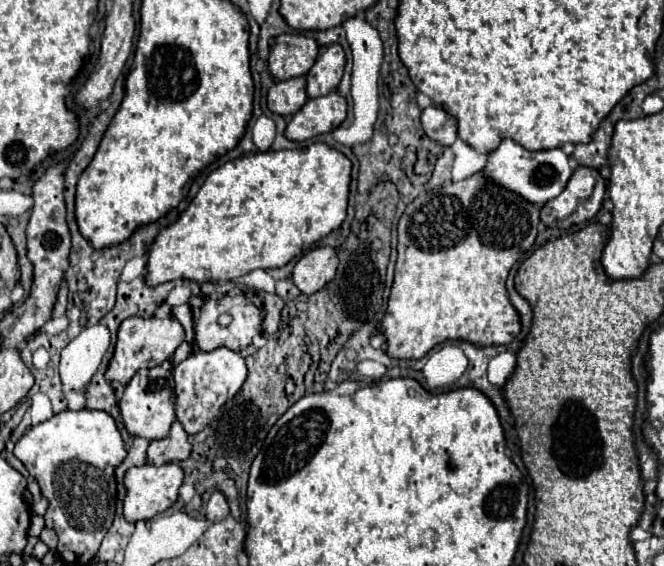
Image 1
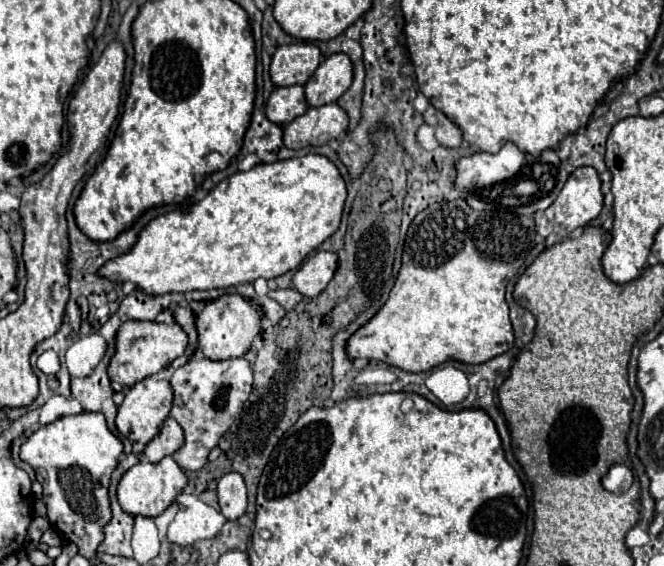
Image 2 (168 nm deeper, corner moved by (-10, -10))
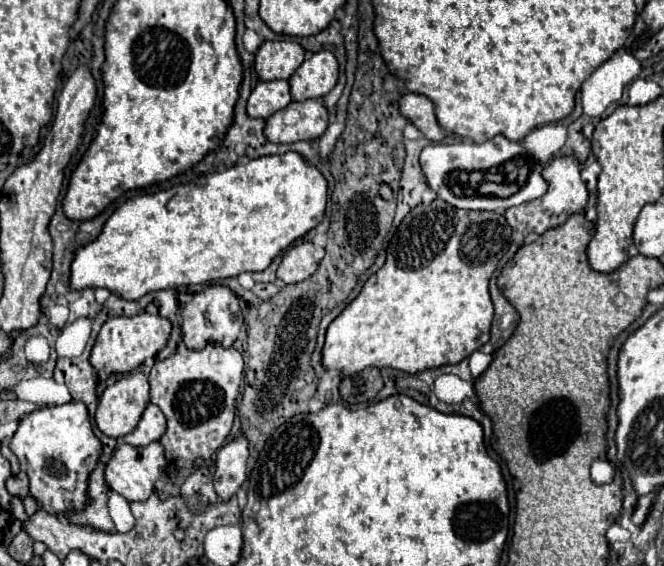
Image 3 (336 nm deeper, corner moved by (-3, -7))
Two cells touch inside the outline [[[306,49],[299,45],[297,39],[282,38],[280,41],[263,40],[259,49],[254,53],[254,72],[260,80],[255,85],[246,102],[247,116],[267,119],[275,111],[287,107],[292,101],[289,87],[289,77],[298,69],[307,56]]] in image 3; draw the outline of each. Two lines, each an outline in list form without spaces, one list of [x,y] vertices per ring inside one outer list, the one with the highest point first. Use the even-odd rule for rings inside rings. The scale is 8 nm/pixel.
[[[297,39],[263,40],[254,53],[253,73],[263,81],[289,80],[307,55],[306,49],[299,45]]]
[[[259,80],[246,102],[247,116],[267,119],[292,101],[288,80]]]

